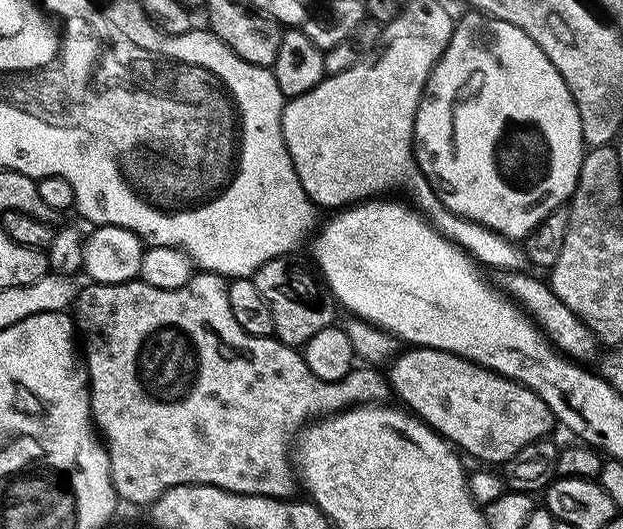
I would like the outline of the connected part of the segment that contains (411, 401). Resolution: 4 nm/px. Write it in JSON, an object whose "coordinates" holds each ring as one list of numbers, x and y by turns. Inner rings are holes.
{"coordinates":[[410,346,399,355,388,364,387,378,392,394,398,395,402,399,400,402,415,413,421,422,429,424,441,438,449,440,454,448,460,449,466,456,469,454,482,459,485,462,482,464,504,465,511,456,519,453,519,449,523,449,523,445,546,438,549,430,555,427,553,414,551,409,547,409,543,397,514,379,504,379,502,375,488,371,470,359,452,355,450,351,436,351,433,347]]}

